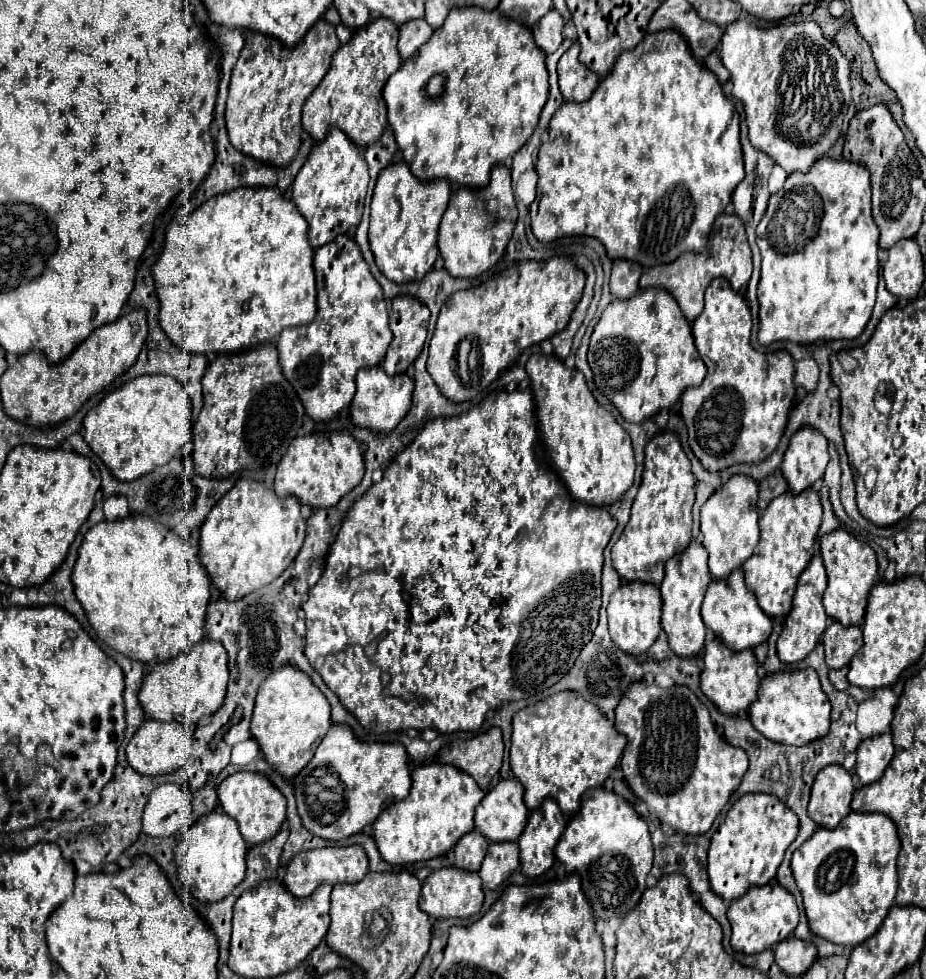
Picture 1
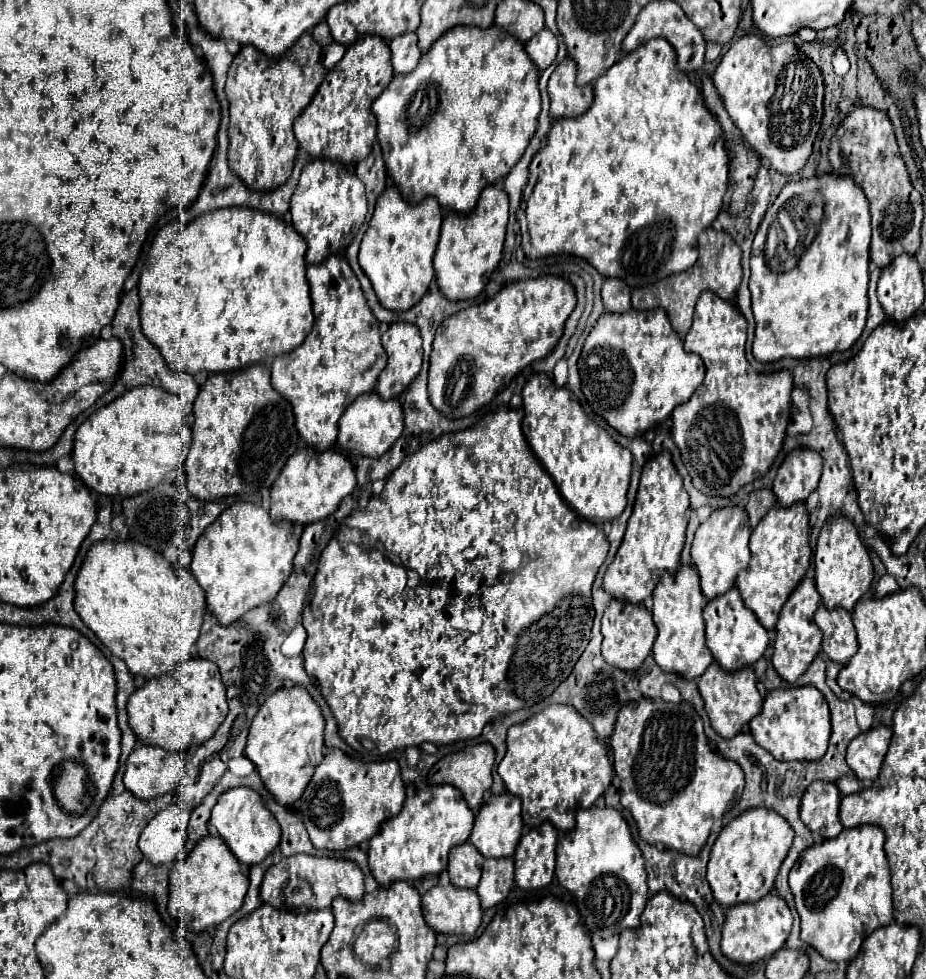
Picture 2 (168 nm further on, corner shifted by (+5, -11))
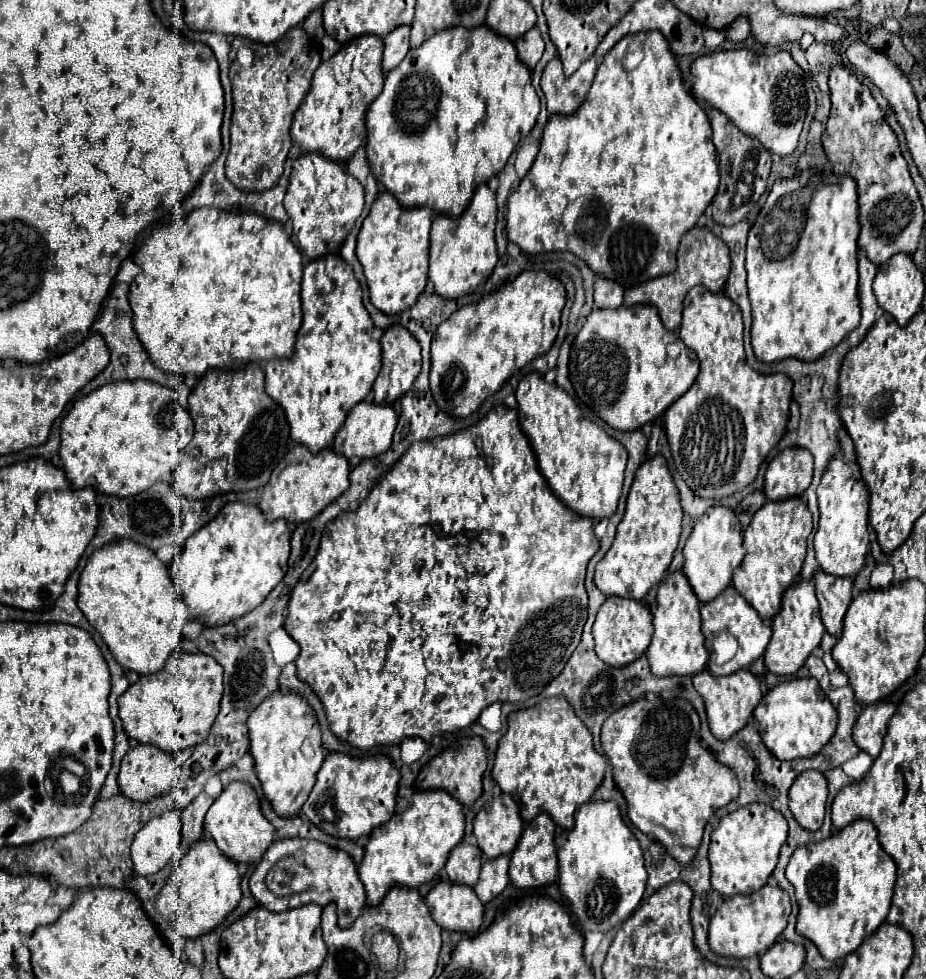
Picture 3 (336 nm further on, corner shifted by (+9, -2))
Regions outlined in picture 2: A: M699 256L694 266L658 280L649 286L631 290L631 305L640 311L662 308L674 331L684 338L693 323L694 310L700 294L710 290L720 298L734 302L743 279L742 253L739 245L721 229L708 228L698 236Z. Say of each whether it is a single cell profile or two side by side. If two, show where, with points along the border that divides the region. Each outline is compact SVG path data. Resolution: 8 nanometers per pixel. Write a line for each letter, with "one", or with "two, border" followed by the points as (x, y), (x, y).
A: one

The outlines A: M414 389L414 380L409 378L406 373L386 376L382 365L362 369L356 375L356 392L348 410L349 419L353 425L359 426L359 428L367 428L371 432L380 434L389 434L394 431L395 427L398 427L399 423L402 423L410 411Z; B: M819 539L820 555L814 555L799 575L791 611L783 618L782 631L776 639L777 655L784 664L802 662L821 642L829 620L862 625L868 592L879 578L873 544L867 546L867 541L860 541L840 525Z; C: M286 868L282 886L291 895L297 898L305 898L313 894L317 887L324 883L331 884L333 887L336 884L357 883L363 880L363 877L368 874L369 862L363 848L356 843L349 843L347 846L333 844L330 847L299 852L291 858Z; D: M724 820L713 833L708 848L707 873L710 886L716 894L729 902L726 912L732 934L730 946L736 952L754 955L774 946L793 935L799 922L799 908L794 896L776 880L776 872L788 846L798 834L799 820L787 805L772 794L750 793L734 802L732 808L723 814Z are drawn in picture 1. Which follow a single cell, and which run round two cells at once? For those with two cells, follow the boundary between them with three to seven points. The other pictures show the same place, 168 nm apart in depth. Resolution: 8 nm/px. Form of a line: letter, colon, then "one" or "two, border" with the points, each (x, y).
A: one
B: two, border (820, 554), (826, 574), (826, 586), (821, 600), (829, 619)
C: one
D: two, border (775, 879), (750, 887), (730, 903)

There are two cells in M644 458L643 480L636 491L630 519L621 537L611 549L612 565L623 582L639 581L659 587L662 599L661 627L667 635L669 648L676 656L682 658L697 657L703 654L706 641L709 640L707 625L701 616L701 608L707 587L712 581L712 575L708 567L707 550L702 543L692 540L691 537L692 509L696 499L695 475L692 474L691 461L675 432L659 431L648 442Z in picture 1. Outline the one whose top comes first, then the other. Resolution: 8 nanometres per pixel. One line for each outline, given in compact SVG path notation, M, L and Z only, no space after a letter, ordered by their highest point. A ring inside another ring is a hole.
M659 431L645 448L641 485L636 491L630 519L621 537L612 546L611 558L622 581L643 582L660 587L667 560L683 552L692 542L692 509L695 502L696 479L692 465L677 434Z
M692 540L683 552L675 554L665 564L665 576L659 587L662 599L661 627L667 635L671 651L682 658L703 654L706 641L709 640L707 625L701 616L702 602L712 581L708 559L708 552L702 543Z

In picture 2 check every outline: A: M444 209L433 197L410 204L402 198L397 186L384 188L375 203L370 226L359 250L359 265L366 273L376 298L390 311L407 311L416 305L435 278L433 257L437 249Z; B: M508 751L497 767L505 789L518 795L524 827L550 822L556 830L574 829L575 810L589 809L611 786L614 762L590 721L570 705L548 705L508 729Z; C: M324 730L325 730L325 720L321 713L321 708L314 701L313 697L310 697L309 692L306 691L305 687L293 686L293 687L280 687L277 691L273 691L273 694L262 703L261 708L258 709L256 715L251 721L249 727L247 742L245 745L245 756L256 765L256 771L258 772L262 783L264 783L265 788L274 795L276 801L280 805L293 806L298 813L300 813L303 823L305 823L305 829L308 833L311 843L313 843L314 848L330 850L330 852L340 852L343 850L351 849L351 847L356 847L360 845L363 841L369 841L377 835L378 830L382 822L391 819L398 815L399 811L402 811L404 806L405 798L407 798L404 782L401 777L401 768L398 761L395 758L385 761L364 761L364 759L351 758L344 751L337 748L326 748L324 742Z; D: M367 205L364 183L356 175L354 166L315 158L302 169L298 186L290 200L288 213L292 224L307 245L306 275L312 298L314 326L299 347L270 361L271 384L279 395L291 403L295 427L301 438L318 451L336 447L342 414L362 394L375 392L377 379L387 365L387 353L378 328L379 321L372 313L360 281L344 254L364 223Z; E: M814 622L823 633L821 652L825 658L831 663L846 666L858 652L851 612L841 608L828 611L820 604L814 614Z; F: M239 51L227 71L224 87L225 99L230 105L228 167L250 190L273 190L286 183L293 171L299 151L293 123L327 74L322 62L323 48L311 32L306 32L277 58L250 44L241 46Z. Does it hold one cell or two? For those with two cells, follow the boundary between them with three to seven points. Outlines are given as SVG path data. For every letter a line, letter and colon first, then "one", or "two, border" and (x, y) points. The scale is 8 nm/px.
A: one
B: one
C: two, border (327, 748), (320, 762), (313, 770), (312, 776), (300, 797), (293, 805)
D: two, border (343, 252), (338, 251), (320, 262), (307, 264)
E: one
F: one

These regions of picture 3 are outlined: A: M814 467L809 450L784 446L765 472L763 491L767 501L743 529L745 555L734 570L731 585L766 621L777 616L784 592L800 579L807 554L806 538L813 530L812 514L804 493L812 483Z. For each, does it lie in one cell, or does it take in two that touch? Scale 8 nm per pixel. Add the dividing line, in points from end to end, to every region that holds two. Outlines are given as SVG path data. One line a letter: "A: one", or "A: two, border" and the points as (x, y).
A: two, border (803, 498), (795, 496), (782, 500), (767, 501)

